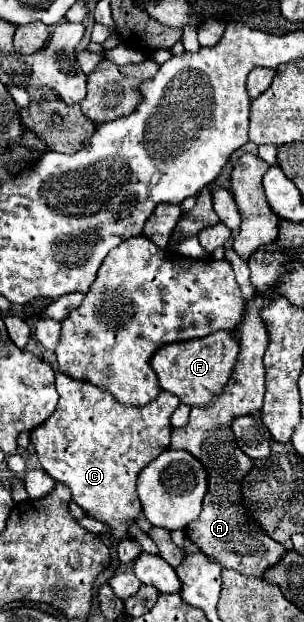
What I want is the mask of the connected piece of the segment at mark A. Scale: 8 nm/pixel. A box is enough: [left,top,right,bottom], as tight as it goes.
[172,291,286,577]

